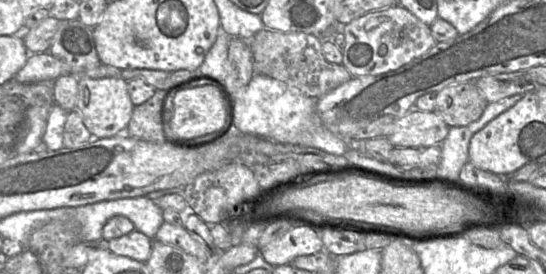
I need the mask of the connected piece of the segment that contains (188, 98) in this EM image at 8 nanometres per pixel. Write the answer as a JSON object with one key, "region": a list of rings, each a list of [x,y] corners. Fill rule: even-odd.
{"region":[[[198,86],[174,93],[170,139],[178,144],[216,133],[225,121],[225,106],[217,88]]]}

